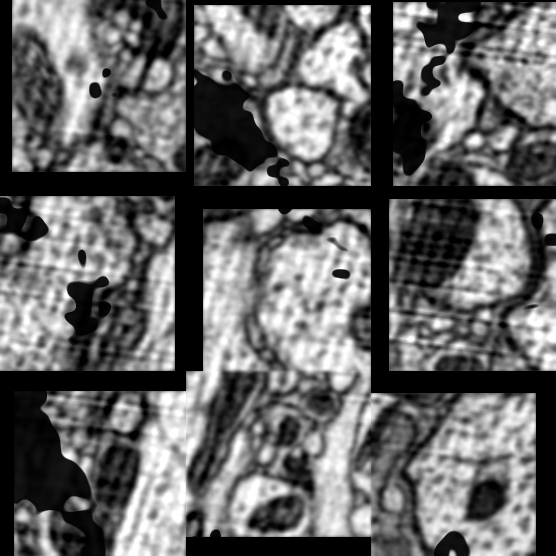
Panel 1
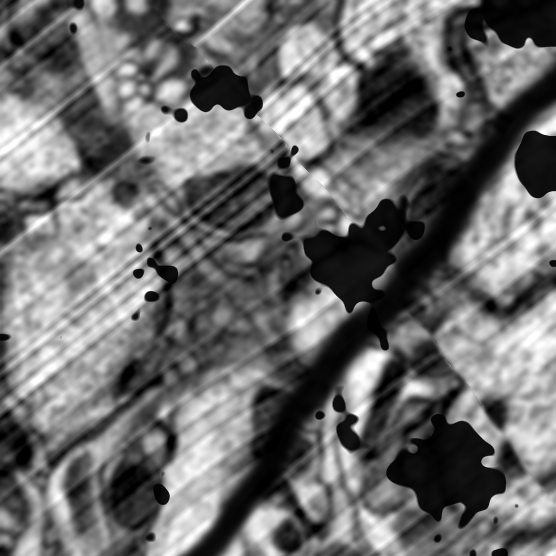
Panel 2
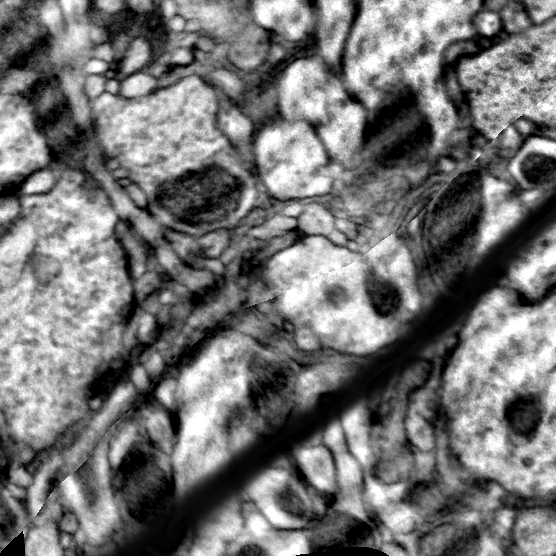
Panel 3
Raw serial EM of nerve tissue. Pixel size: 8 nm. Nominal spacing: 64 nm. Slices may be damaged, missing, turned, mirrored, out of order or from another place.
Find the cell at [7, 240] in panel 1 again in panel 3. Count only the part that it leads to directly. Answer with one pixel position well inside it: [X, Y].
[0, 215]

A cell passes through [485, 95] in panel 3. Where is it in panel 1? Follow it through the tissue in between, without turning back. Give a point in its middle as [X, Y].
[553, 66]

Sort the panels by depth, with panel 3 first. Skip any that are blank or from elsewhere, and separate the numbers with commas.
3, 2, 1

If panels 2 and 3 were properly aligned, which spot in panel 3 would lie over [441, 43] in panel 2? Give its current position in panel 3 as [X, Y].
[438, 76]

